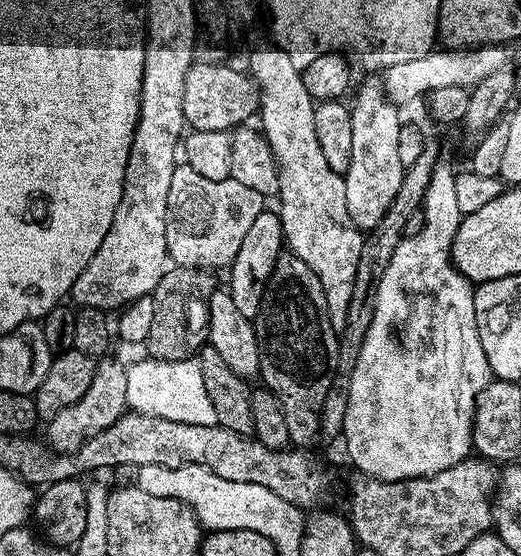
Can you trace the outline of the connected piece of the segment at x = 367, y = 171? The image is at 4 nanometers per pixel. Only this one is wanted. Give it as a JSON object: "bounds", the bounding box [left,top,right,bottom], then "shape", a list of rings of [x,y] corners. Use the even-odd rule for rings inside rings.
{"bounds":[344,82,406,232],"shape":[[[368,82],[364,87],[360,90],[360,95],[356,98],[356,106],[351,107],[352,111],[352,152],[350,154],[350,168],[348,169],[348,173],[344,175],[344,183],[346,184],[346,208],[350,212],[350,216],[354,220],[354,224],[356,227],[362,232],[372,232],[375,226],[378,224],[379,220],[381,220],[384,216],[386,216],[387,209],[390,208],[391,202],[398,195],[398,190],[402,186],[402,178],[405,171],[406,165],[403,160],[400,158],[399,154],[399,128],[402,123],[402,118],[396,113],[398,113],[397,107],[393,105],[393,103],[389,102],[383,89],[379,85],[376,86],[372,82]]]}

